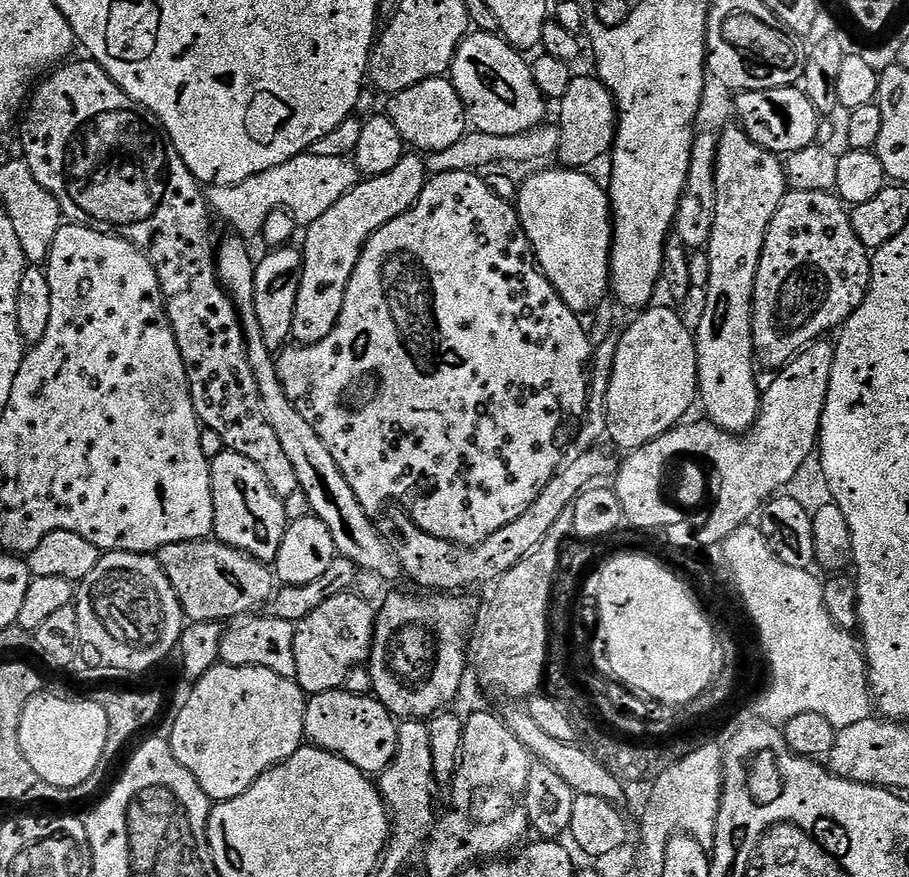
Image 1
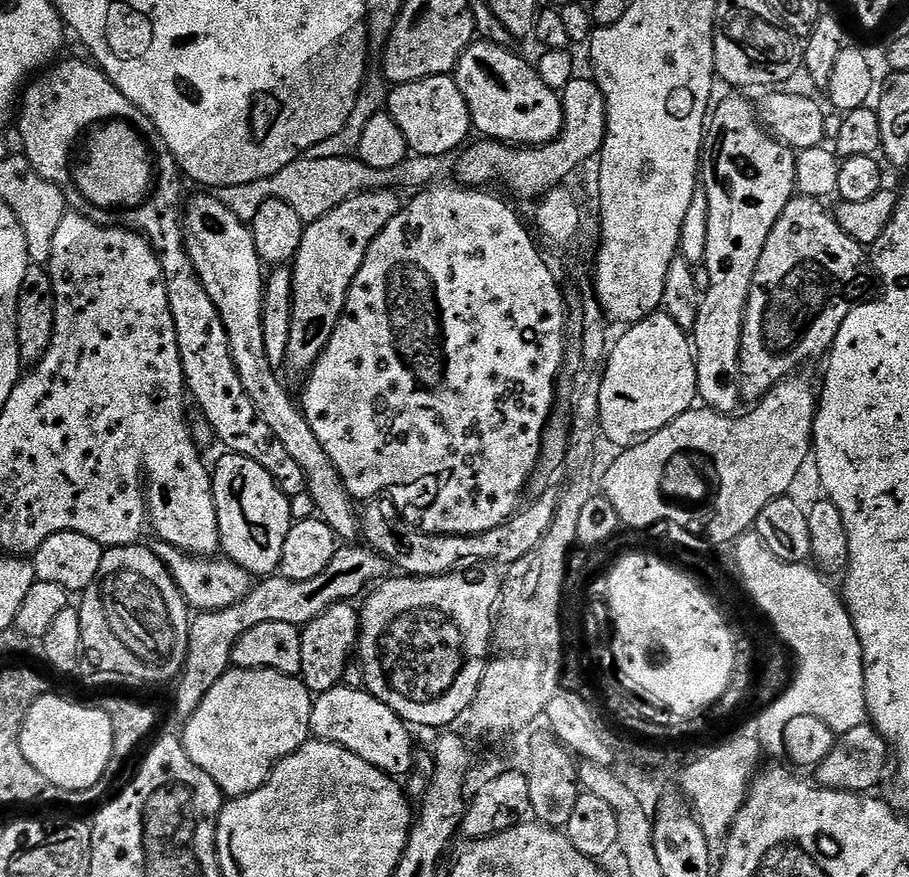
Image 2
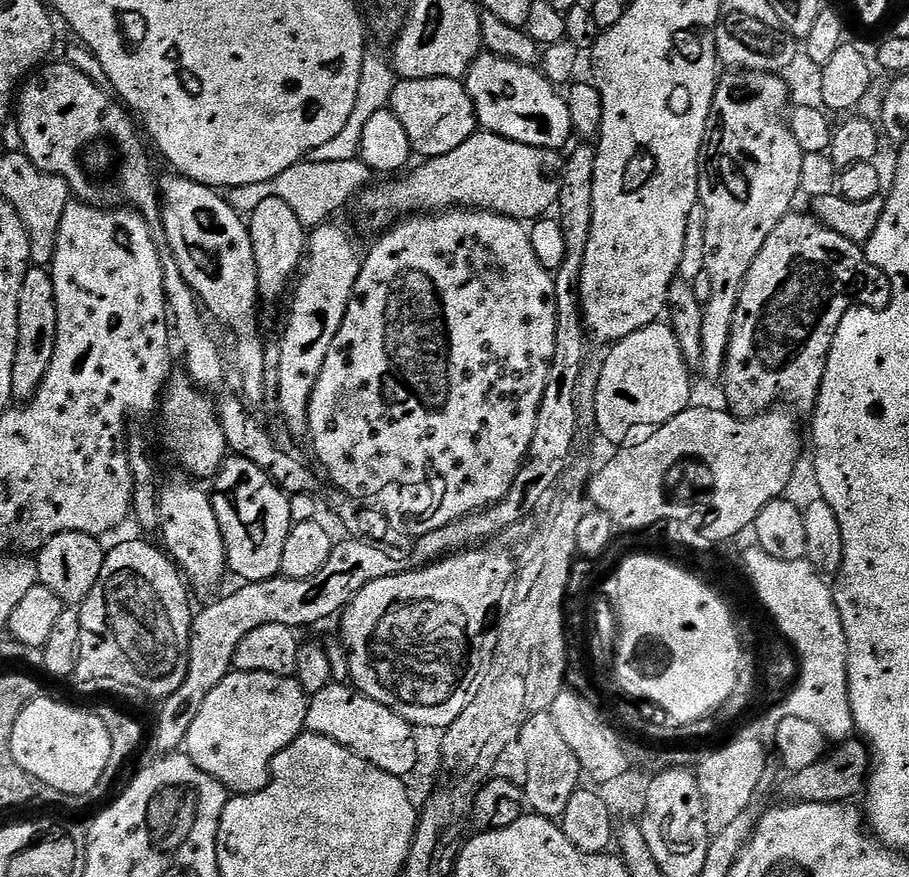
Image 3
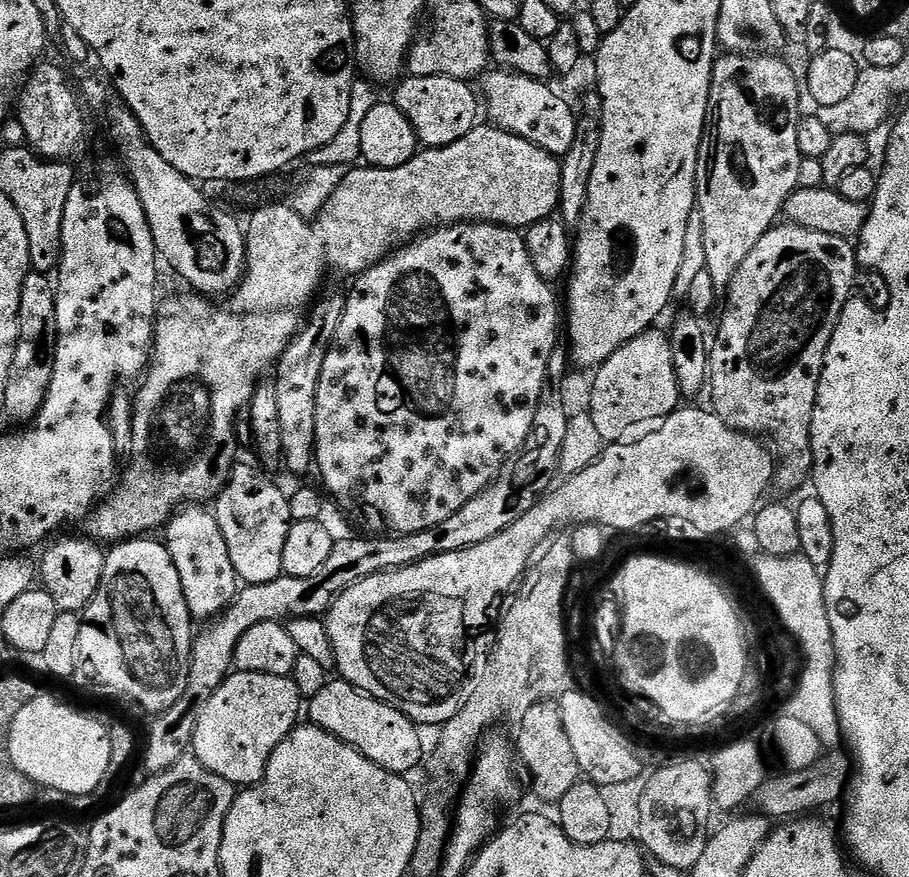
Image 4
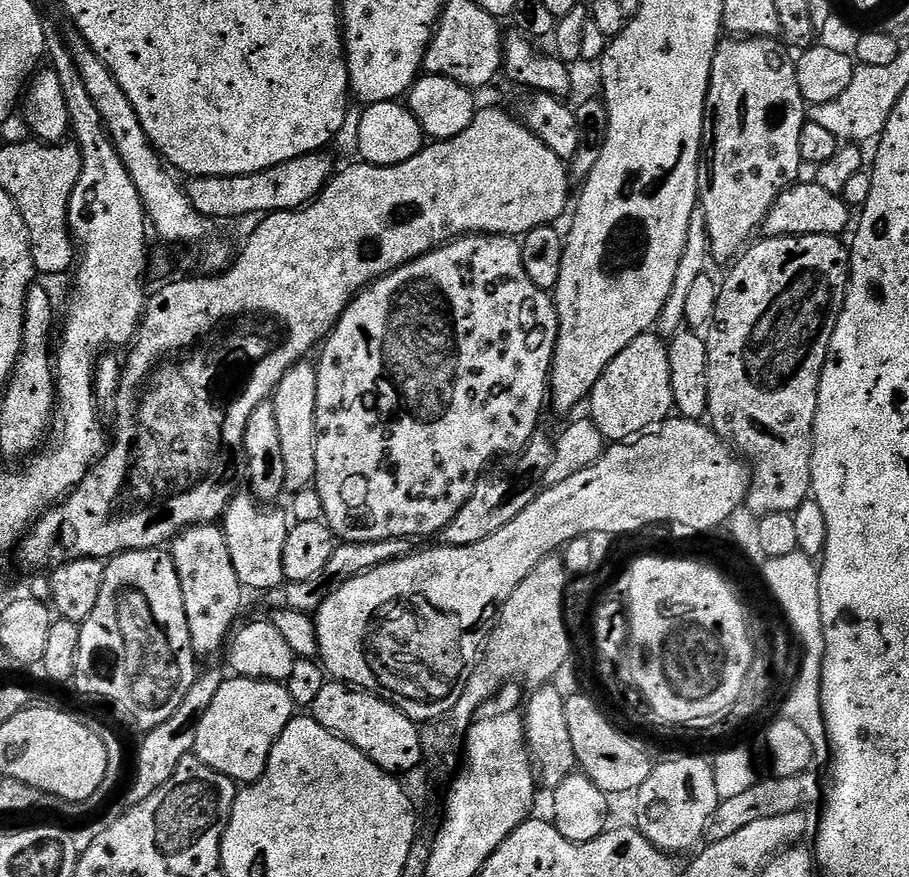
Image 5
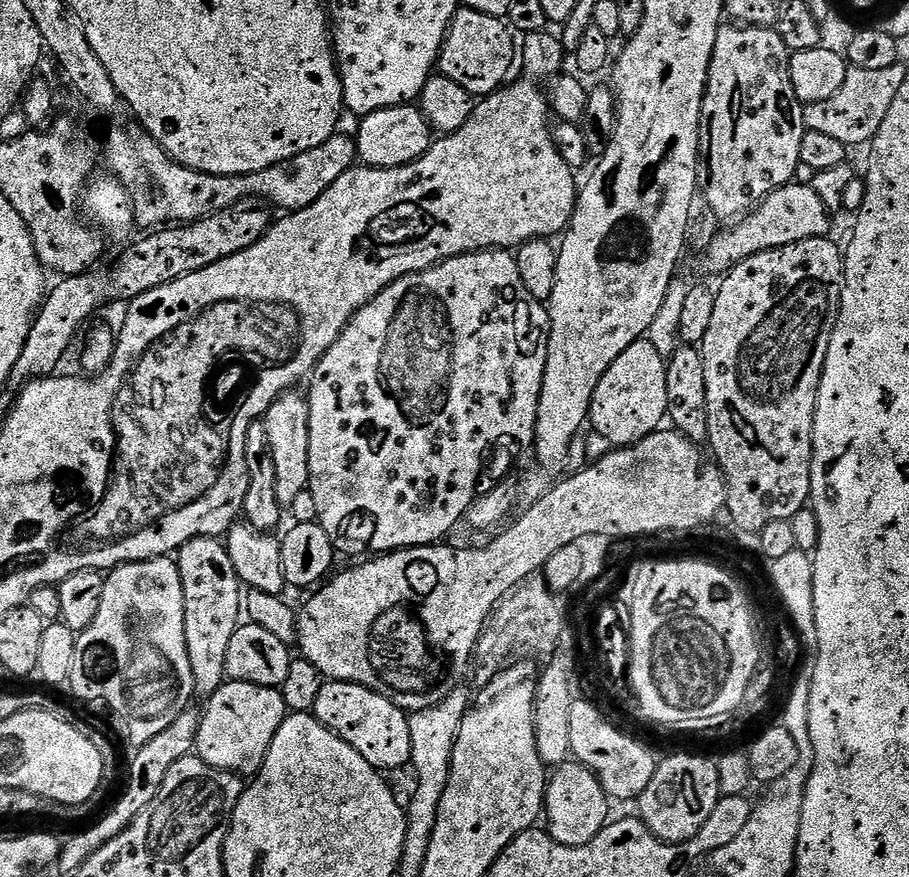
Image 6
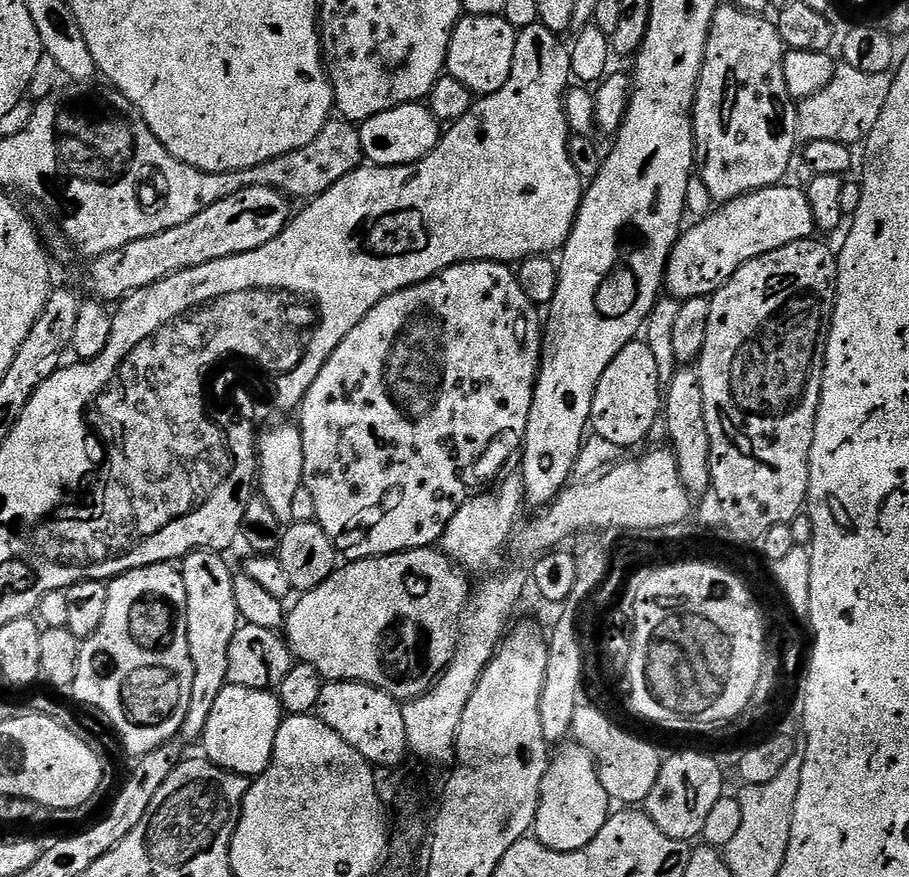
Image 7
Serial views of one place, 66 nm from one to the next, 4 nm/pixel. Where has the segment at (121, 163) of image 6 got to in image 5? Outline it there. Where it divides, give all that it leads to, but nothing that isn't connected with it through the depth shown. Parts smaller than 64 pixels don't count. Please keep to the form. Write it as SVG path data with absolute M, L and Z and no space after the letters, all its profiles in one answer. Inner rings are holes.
M324 150L311 152L254 174L197 176L187 181L189 184L186 184L186 191L194 210L198 210L198 214L213 222L240 220L243 216L259 217L269 212L299 210L311 204L328 187L334 175L332 160L328 154Z

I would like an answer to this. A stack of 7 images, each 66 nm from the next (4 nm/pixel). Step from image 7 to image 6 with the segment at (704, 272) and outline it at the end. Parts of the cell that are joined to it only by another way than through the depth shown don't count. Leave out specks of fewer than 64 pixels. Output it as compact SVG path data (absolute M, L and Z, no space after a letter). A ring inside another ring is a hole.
M798 183L787 184L765 196L747 216L735 221L731 226L724 226L720 233L708 244L708 264L719 274L741 264L754 254L774 250L778 246L790 246L810 238L828 236L831 233L833 213L814 194L811 185Z

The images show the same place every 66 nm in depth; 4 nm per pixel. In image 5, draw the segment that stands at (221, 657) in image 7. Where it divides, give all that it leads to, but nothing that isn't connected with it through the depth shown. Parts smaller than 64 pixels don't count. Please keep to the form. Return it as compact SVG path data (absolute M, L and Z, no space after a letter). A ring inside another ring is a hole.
M197 524L195 528L184 529L171 541L170 555L182 586L182 602L186 606L186 626L190 626L192 649L197 657L212 656L229 643L246 595L234 570L234 562L230 562L226 538L216 524Z

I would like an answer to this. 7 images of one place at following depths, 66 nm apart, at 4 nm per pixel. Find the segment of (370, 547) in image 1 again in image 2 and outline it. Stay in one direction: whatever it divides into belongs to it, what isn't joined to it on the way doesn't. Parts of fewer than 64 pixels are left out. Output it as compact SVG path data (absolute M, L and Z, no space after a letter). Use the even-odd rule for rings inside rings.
M204 195L208 196L196 196L193 200L191 197L187 201L183 217L186 247L206 294L210 294L210 302L214 302L222 318L222 326L226 326L238 378L242 378L242 386L246 386L246 394L250 394L254 410L258 410L262 422L270 426L276 443L286 446L290 458L302 466L308 493L314 498L319 519L326 521L341 541L355 541L352 539L360 536L360 521L357 509L352 509L352 495L346 490L334 462L330 462L330 454L326 454L326 450L322 450L322 442L314 438L314 430L310 430L310 422L306 422L299 403L284 389L283 382L276 380L278 372L271 368L266 358L262 322L266 268L258 254L251 227L215 195Z

